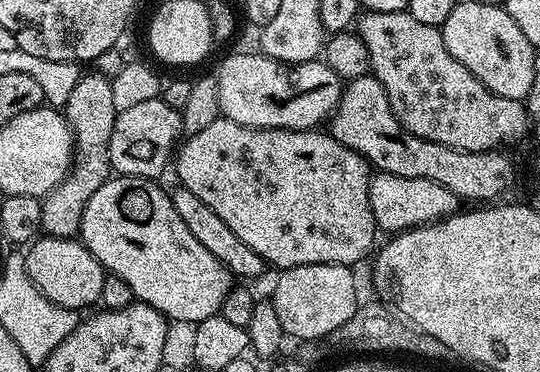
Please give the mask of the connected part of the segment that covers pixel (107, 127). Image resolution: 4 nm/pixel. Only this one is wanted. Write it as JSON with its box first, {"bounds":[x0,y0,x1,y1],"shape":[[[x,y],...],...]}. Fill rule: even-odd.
{"bounds":[41,73,118,238],"shape":[[[99,73],[81,74],[70,97],[64,102],[62,114],[72,130],[74,154],[68,175],[49,195],[42,199],[41,232],[54,238],[70,238],[79,232],[86,201],[98,193],[98,189],[113,174],[110,165],[110,133],[114,133],[114,121],[118,112],[111,92],[112,80]]]}

